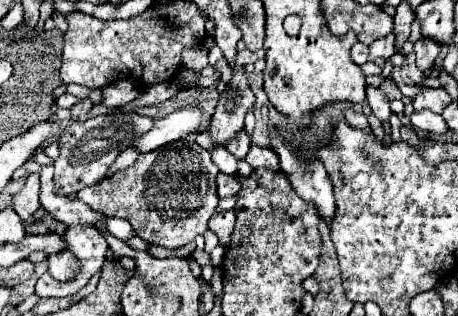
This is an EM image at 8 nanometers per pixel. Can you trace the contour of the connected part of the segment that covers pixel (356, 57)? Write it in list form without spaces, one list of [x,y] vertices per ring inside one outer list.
[[[355,43],[353,49],[351,49],[351,59],[357,63],[357,65],[363,65],[369,61],[369,47],[363,45],[363,43]]]

